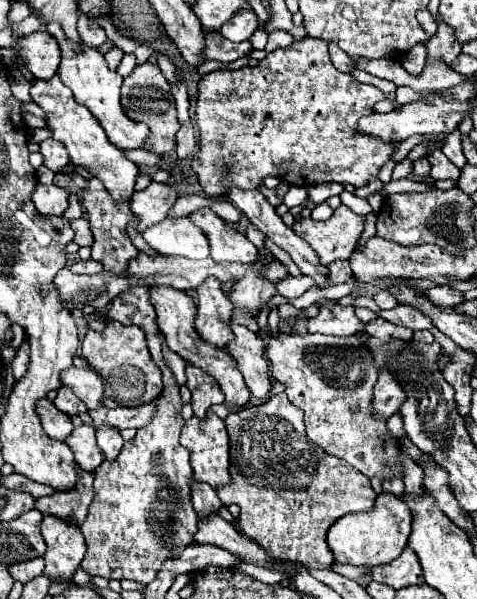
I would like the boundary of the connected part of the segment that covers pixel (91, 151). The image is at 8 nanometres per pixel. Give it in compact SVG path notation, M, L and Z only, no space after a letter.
M58 76L50 80L34 80L30 96L32 102L36 102L46 112L46 124L52 130L52 140L62 142L68 148L68 154L76 166L80 164L92 176L100 178L116 202L122 202L134 194L134 180L138 176L138 166L130 162L124 152L110 146L100 122L94 120L90 110L86 110L86 106L74 102L72 90L64 86Z

